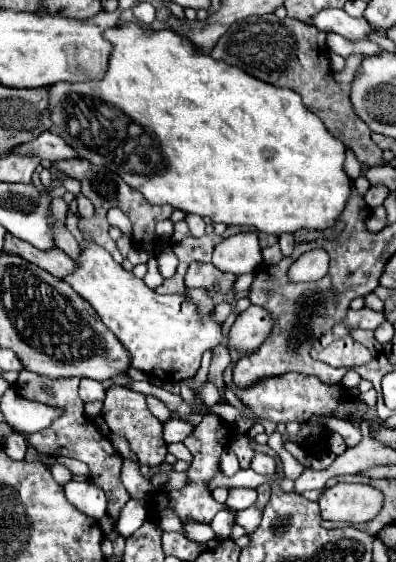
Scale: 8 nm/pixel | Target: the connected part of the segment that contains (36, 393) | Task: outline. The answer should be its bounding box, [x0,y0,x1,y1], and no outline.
[16,369,130,521]

